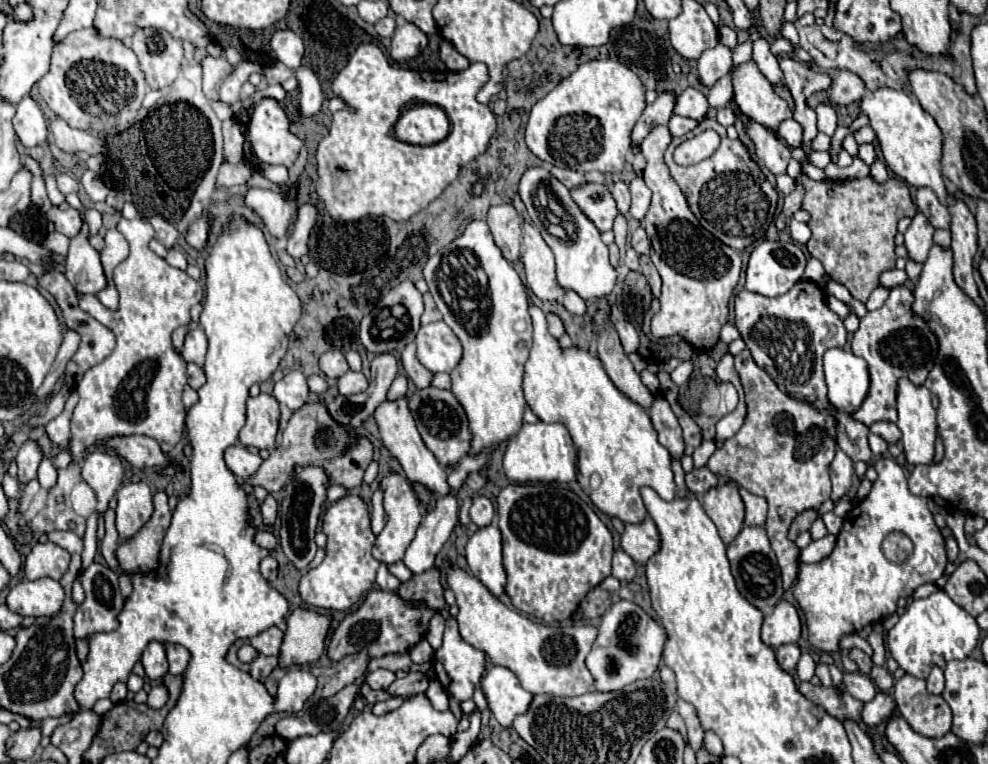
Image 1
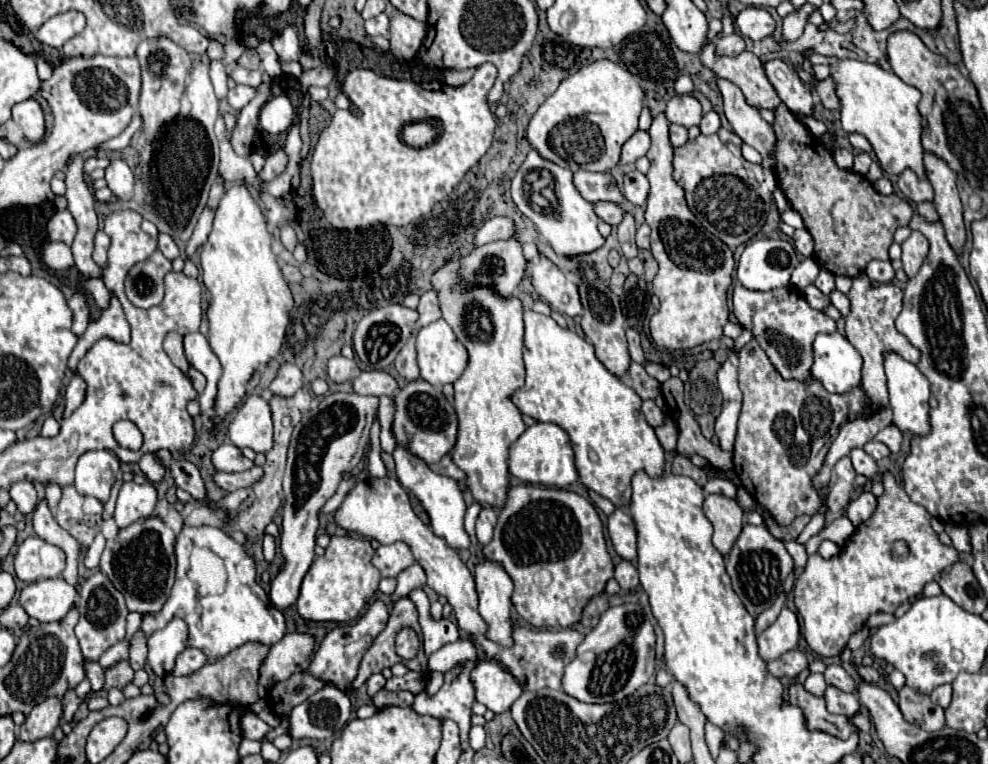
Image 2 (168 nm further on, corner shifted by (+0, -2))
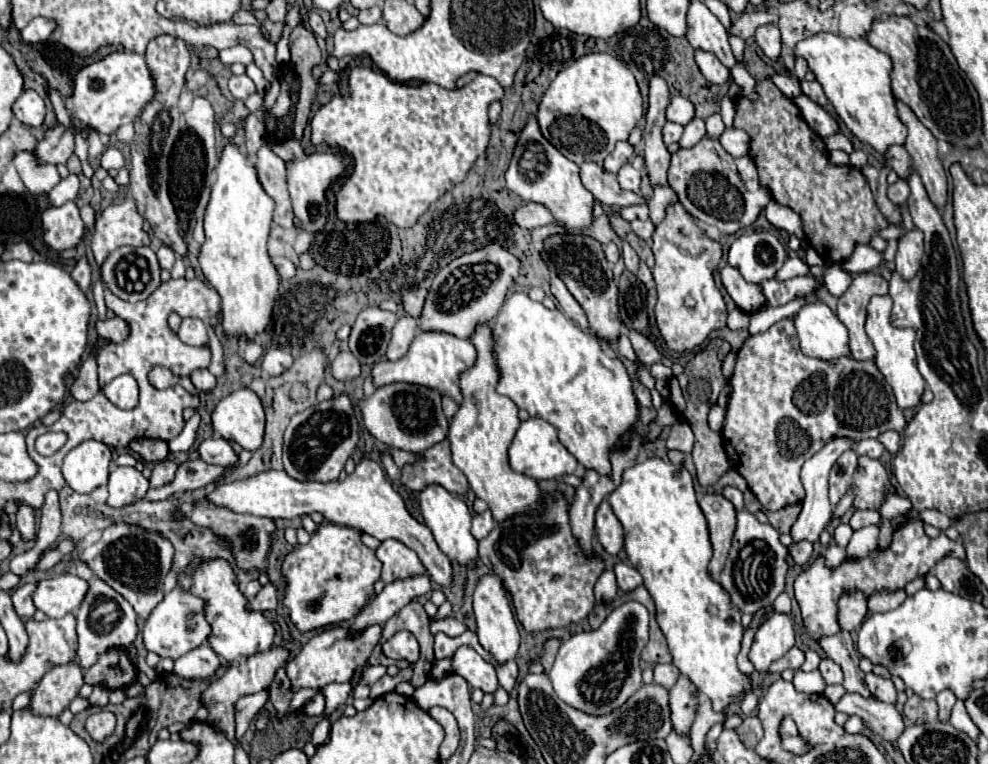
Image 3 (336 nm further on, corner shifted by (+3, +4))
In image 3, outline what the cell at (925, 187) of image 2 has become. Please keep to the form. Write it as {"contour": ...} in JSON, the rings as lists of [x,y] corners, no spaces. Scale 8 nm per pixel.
{"contour":[[[891,146],[891,150],[885,154],[885,162],[891,166],[891,170],[897,172],[901,180],[909,180],[909,174],[913,170],[913,160],[903,146]]]}

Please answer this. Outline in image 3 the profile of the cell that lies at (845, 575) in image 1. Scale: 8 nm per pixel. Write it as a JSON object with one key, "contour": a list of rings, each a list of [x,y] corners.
{"contour":[[[911,510],[907,514],[907,524],[899,526],[893,532],[891,544],[887,548],[875,548],[865,558],[859,560],[843,560],[837,568],[829,568],[825,564],[823,556],[817,556],[797,578],[795,578],[795,598],[801,608],[803,626],[811,640],[819,642],[823,636],[837,634],[839,622],[837,622],[837,602],[841,594],[845,592],[861,592],[865,598],[871,598],[877,592],[895,592],[903,590],[911,580],[927,576],[929,570],[945,556],[955,556],[959,560],[965,560],[965,548],[957,540],[935,540],[929,538],[923,530],[925,522],[919,518],[917,510]]]}

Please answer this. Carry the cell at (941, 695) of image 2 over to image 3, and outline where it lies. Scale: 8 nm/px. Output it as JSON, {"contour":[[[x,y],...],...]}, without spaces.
{"contour":[[[943,690],[943,692],[939,692],[937,694],[937,704],[939,704],[939,720],[947,720],[949,718],[949,712],[951,712],[951,708],[953,708],[953,704],[955,704],[955,694],[951,692],[951,690]]]}

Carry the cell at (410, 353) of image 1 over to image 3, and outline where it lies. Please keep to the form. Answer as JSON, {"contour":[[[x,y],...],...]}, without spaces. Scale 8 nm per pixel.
{"contour":[[[401,316],[393,328],[393,336],[387,348],[387,358],[389,360],[403,358],[415,334],[417,334],[417,320],[411,316]]]}

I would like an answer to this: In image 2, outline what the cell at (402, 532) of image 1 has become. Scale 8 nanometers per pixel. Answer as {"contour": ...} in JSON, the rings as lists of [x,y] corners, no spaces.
{"contour":[[[394,542],[394,544],[380,546],[378,550],[375,550],[371,562],[382,572],[382,576],[396,578],[404,568],[412,566],[416,560],[414,560],[408,544]]]}

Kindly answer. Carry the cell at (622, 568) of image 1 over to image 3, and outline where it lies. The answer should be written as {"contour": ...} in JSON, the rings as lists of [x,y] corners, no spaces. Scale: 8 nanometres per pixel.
{"contour":[[[625,562],[615,564],[615,576],[617,576],[617,586],[625,592],[629,592],[629,590],[637,588],[639,584],[643,584],[641,574],[631,564],[625,564]]]}

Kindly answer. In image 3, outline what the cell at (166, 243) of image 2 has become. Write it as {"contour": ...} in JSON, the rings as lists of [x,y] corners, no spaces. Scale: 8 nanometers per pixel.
{"contour":[[[161,246],[157,250],[157,258],[159,258],[161,268],[173,268],[173,264],[175,264],[175,252],[169,246]]]}

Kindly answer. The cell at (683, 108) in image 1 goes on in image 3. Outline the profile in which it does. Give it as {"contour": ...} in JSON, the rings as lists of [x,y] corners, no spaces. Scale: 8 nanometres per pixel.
{"contour":[[[673,96],[669,100],[669,106],[667,106],[667,120],[669,122],[675,122],[675,124],[681,124],[681,126],[687,126],[695,116],[695,106],[689,98],[683,98],[683,96]]]}

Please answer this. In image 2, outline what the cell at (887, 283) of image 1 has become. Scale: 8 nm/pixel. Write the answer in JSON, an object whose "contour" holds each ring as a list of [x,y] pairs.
{"contour":[[[872,260],[868,266],[866,266],[866,276],[872,280],[872,282],[878,282],[878,284],[884,284],[884,282],[890,282],[894,278],[894,270],[890,266],[890,262],[886,260]]]}

